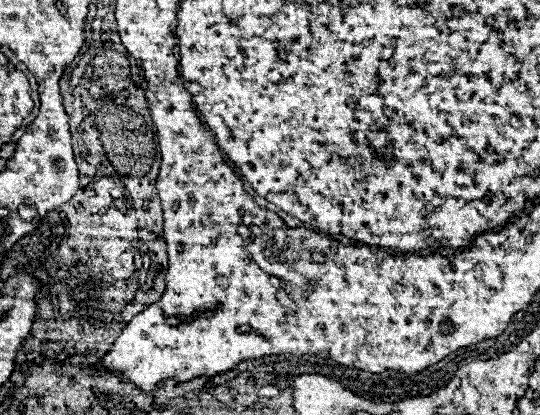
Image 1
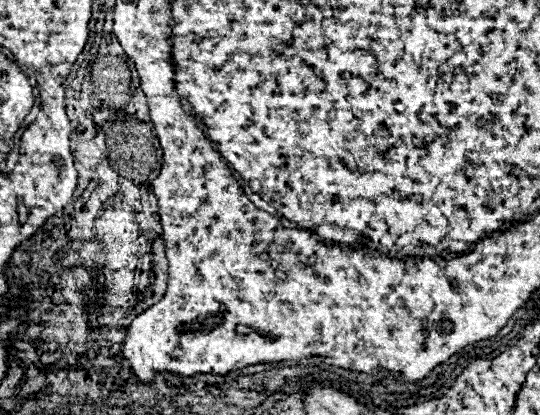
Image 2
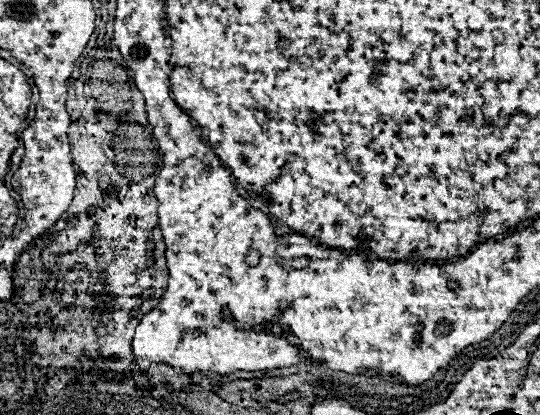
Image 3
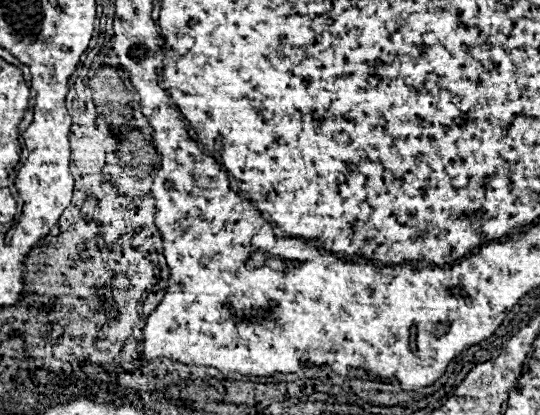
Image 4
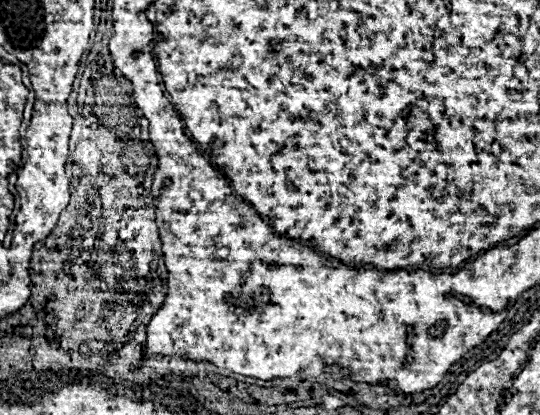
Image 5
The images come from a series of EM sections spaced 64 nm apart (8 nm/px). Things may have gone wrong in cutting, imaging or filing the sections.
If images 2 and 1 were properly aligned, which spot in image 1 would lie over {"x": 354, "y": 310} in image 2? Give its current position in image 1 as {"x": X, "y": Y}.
{"x": 354, "y": 310}

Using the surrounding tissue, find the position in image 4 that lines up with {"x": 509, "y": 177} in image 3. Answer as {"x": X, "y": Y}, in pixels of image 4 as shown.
{"x": 509, "y": 177}

